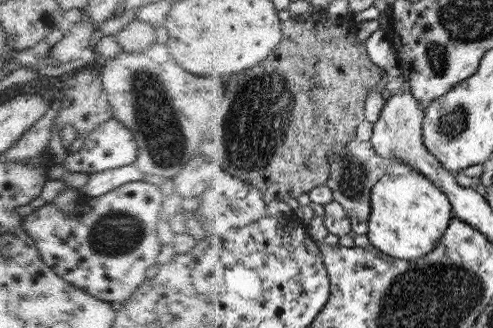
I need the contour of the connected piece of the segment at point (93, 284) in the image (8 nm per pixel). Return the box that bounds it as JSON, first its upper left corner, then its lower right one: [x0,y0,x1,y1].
[23,181,164,303]

